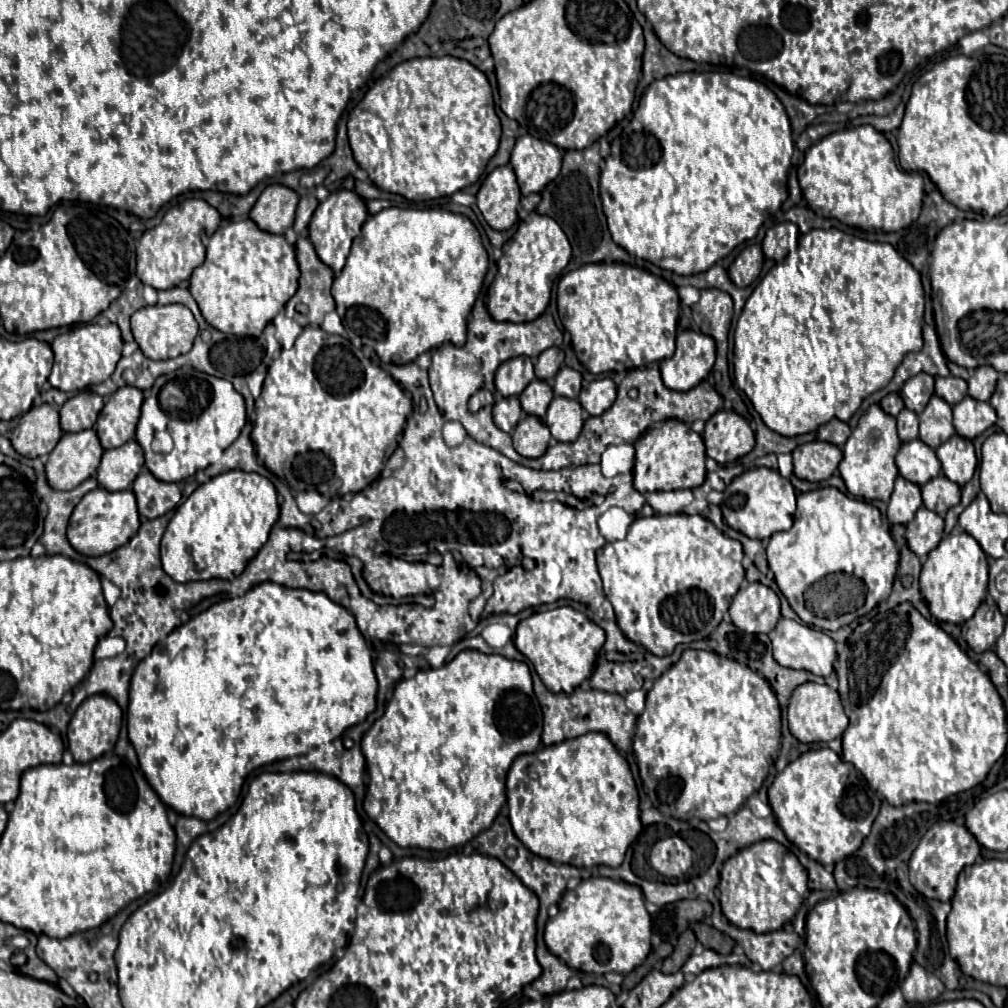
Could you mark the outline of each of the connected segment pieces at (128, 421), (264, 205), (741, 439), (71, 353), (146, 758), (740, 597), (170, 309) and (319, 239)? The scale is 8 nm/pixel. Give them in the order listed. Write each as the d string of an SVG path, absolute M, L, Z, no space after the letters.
M131 385L117 389L109 397L95 429L103 449L121 447L123 443L135 437L135 425L139 421L141 405L143 405L143 391Z
M269 185L251 209L251 219L263 231L285 233L295 221L297 205L299 195L293 189L285 185Z
M717 411L705 425L703 441L707 457L717 463L729 463L753 449L755 433L735 411Z
M91 323L73 327L67 333L57 335L53 341L53 353L55 353L53 379L57 379L57 383L51 385L61 391L81 391L91 385L103 383L115 371L115 365L121 359L121 351L123 351L123 339L117 325Z
M261 583L247 591L243 597L221 601L207 611L199 613L191 618L185 625L173 629L169 637L161 639L149 657L145 657L133 677L131 677L131 691L129 691L129 709L127 709L127 731L129 741L137 751L139 765L153 787L153 791L179 811L181 815L195 815L197 819L211 821L215 815L227 811L235 805L235 801L241 795L241 787L251 771L269 765L279 759L297 757L301 753L307 753L309 749L315 749L323 743L329 743L337 739L347 727L357 725L365 721L365 717L376 708L377 679L374 671L374 659L371 657L371 649L363 635L357 629L355 617L341 605L333 603L325 593L313 593L307 589L291 589L277 583Z
M751 583L739 589L731 601L729 615L733 625L747 633L769 633L775 629L779 613L779 597L763 583Z
M173 303L173 305L153 305L153 307L139 309L131 317L131 331L133 331L137 345L145 353L145 357L173 359L183 353L189 353L189 349L193 347L193 341L199 333L199 325L197 325L193 313L185 305Z
M347 189L331 193L327 197L327 201L319 203L319 207L315 209L313 219L309 223L309 239L311 239L317 255L321 257L321 261L325 265L329 265L335 271L335 275L341 273L341 269L345 265L345 259L349 255L351 243L359 233L359 227L361 227L359 221L365 219L365 217L367 217L365 201L355 191L347 191Z

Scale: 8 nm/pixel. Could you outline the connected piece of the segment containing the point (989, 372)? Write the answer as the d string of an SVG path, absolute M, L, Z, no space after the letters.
M979 365L969 377L969 395L979 401L989 401L997 383L997 371L991 365Z

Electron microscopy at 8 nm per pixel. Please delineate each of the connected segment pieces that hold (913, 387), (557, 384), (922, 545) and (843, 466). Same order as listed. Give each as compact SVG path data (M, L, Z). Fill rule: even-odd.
M917 373L915 377L907 379L901 389L905 407L915 413L921 413L933 395L933 383L933 377L927 373Z
M561 367L557 371L557 377L553 377L551 385L553 385L555 395L577 399L577 393L581 391L581 381L583 381L583 377L579 371L575 371L571 367Z
M921 507L905 531L911 551L917 553L919 557L927 555L931 549L939 545L943 537L943 527L945 527L945 521L937 513Z
M869 405L869 409L861 415L857 427L853 429L851 437L843 445L843 459L839 463L839 473L847 485L847 491L859 499L879 499L889 501L893 493L893 483L899 475L895 455L901 447L901 439L897 435L897 423L895 417L889 417L879 405ZM879 429L879 437L871 439L871 431Z

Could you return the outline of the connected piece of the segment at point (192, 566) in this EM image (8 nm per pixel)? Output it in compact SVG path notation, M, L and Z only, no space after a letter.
M239 469L221 473L213 477L209 483L199 485L191 493L191 497L175 509L175 515L169 521L165 535L161 539L163 571L179 583L207 581L207 579L231 581L233 577L239 577L245 571L245 565L259 553L277 521L279 521L277 491L267 477L259 473L245 473Z

